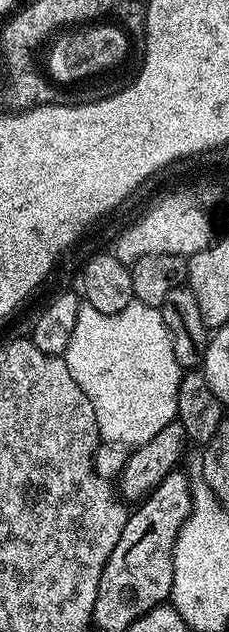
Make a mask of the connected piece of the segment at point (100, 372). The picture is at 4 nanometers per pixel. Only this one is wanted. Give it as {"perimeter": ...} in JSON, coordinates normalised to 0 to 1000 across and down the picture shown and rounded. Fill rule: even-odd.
{"perimeter":[[[585,475],[546,492],[459,498],[424,492],[424,486],[349,481],[336,517],[319,517],[319,536],[301,536],[284,570],[319,600],[336,600],[336,612],[354,612],[354,619],[389,625],[389,638],[406,638],[406,657],[424,657],[445,696],[559,707],[629,704],[686,682],[769,665],[777,609],[808,590],[782,582],[773,562],[755,562],[755,543],[721,517],[707,487]]]}

